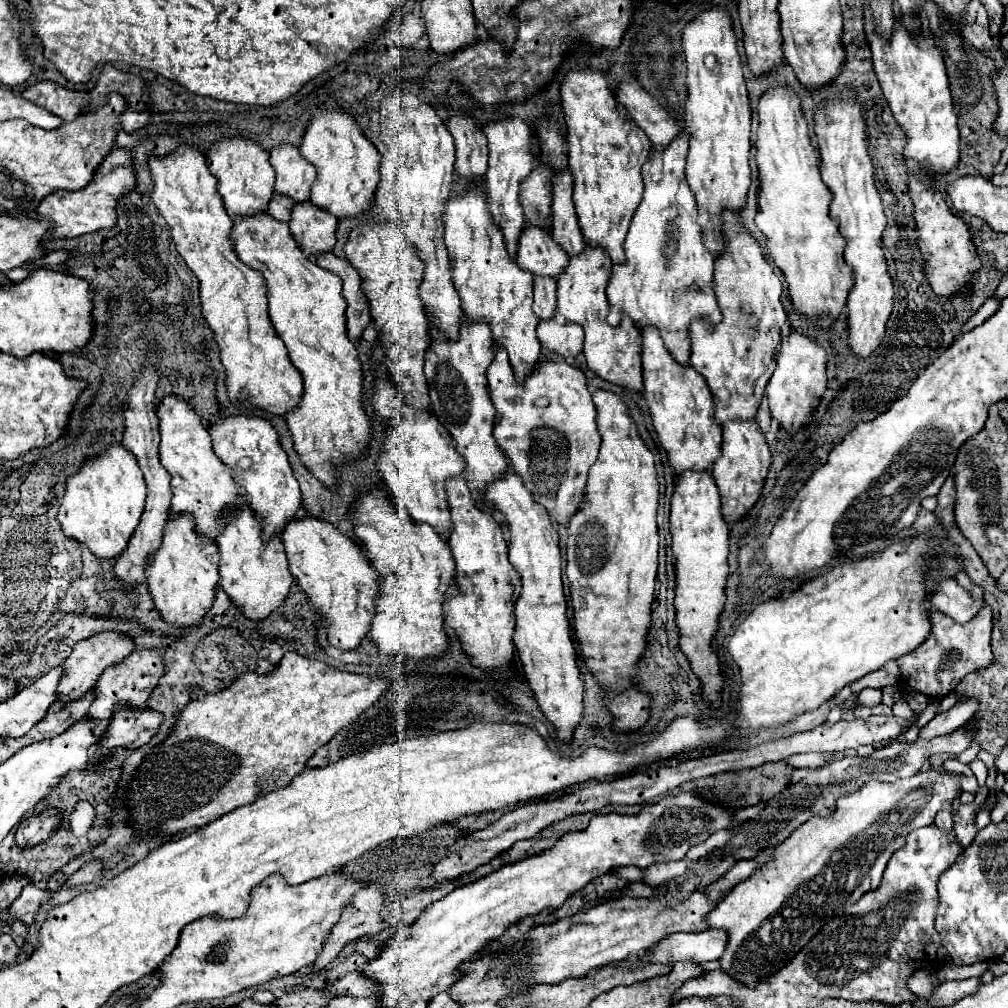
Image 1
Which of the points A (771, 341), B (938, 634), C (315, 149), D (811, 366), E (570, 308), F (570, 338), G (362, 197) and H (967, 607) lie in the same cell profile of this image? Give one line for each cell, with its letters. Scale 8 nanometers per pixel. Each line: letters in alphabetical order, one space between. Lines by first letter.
A
B
C G
D
E
F
H

